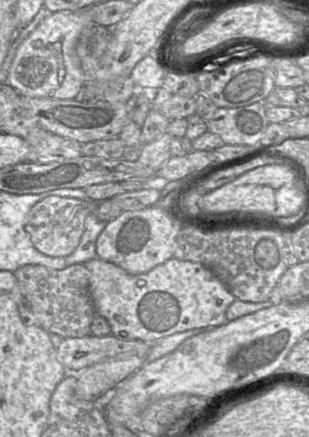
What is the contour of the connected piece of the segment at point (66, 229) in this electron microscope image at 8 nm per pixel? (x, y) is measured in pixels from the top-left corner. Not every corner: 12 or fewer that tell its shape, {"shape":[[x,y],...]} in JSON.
{"shape":[[49,196],[28,213],[34,247],[70,255],[100,202]]}

